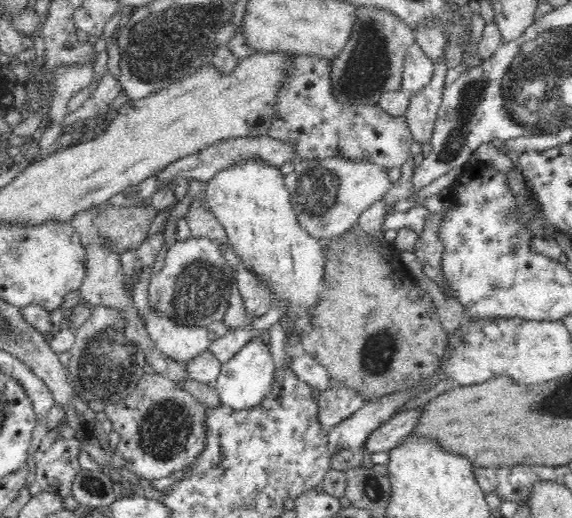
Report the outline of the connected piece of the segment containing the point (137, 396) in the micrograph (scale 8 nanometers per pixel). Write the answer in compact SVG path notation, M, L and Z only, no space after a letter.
M146 374L123 401L107 404L104 411L120 435L118 450L131 473L149 481L189 469L207 451L205 405L185 387L161 375Z

